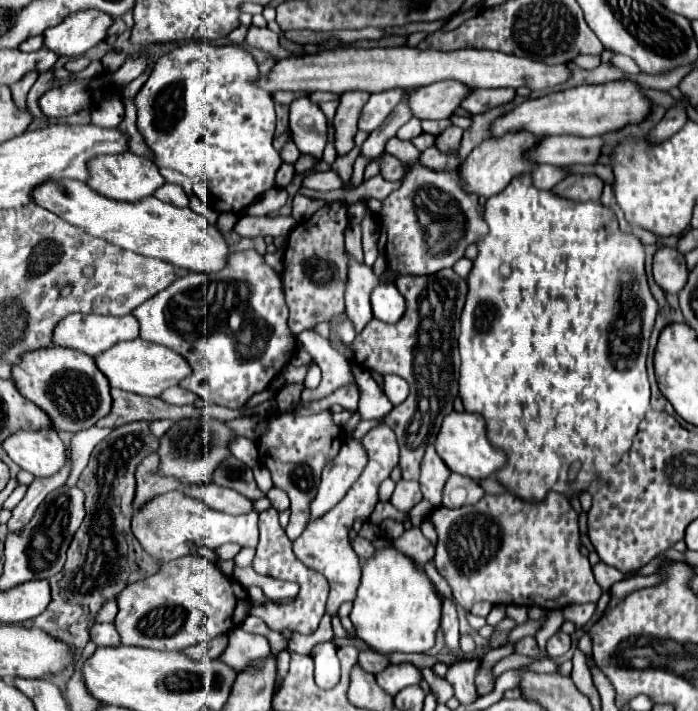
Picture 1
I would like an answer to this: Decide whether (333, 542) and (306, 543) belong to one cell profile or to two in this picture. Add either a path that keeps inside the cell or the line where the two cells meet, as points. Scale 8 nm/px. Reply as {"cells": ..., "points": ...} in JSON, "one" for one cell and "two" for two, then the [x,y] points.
{"cells":"one","points":[[321,543]]}

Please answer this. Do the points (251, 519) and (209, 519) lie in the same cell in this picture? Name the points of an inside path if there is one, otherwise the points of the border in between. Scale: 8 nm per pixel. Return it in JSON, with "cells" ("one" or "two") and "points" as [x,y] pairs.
{"cells":"one","points":[[249,527]]}

